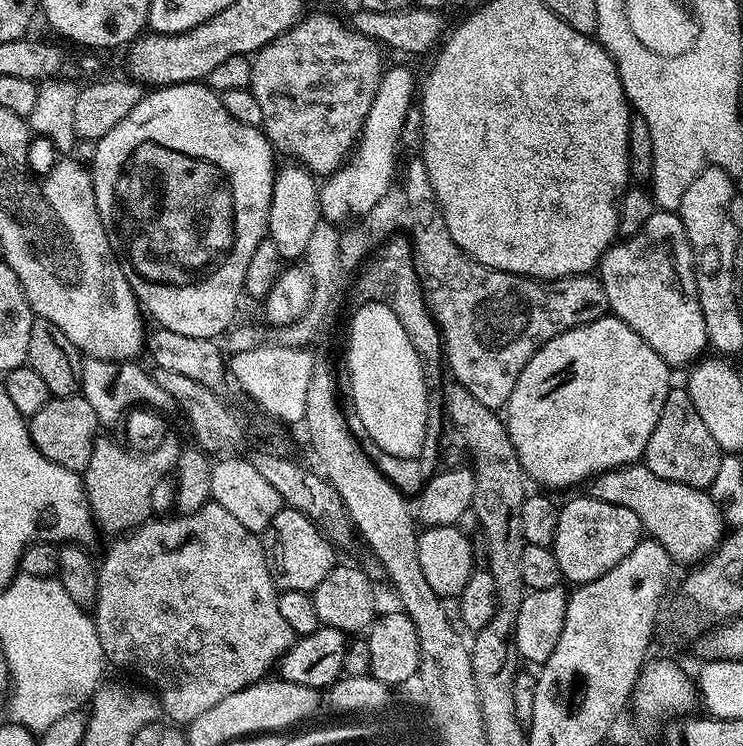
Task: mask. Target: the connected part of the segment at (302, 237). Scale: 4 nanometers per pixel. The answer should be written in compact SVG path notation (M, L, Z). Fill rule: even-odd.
M288 162L276 174L274 190L270 198L268 211L267 239L278 246L281 261L296 262L305 255L310 246L310 238L314 238L314 230L322 223L320 211L320 190L318 180L303 164Z

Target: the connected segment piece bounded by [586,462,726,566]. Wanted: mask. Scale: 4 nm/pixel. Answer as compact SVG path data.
M643 462L627 464L624 468L611 468L609 472L601 472L593 476L586 488L587 495L598 498L602 502L610 502L614 506L626 506L626 510L634 510L641 529L651 539L664 547L666 554L677 564L695 565L715 552L717 546L726 535L724 516L714 502L711 491L686 486L682 482L670 482L666 478L658 478L654 470L650 470Z

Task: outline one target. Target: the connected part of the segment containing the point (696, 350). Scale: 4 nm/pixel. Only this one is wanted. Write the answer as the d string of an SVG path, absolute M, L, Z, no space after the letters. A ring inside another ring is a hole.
M657 210L638 234L613 243L600 259L598 279L606 290L611 315L626 322L673 369L705 355L709 342L696 293L692 247L676 212Z

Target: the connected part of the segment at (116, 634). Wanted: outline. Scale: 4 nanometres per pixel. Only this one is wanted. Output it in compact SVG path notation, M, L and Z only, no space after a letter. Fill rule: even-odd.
M211 502L204 504L196 513L171 515L165 520L149 518L132 531L117 535L113 539L116 541L109 546L104 561L101 559L98 564L100 577L94 605L94 619L105 661L112 663L113 660L118 667L133 668L138 675L145 676L153 684L151 687L159 699L163 715L169 716L172 722L178 722L174 720L187 722L198 718L202 710L210 710L210 706L222 702L222 698L265 679L271 673L268 671L271 668L273 671L279 665L280 659L288 653L288 647L294 642L294 634L276 605L277 593L274 591L272 575L266 562L264 541L257 533L246 530L246 526L242 526L242 522L238 522L238 518L230 514L230 510L222 510L222 506Z

